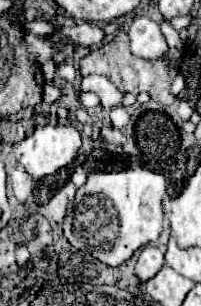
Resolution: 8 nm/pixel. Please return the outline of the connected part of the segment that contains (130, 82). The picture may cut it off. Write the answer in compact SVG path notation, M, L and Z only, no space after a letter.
M118 30L116 36L112 38L112 42L108 42L106 46L88 52L82 60L80 60L80 74L82 76L90 76L90 74L102 74L106 76L112 84L116 84L116 88L120 92L132 92L132 94L140 94L140 92L148 92L152 100L160 102L160 104L172 104L176 100L176 96L170 92L170 84L174 80L174 74L168 68L168 58L164 56L162 60L150 62L150 60L140 60L130 52L130 44L128 44L128 34L124 30Z

